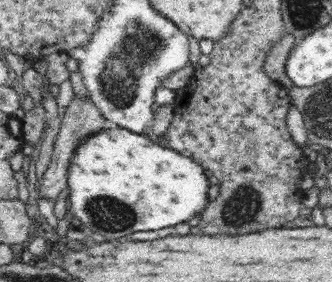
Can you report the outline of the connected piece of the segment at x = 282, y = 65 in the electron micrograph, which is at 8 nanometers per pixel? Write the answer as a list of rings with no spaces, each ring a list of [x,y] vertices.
[[[286,33],[278,42],[272,46],[266,55],[263,69],[264,72],[275,82],[278,82],[287,89],[293,87],[293,82],[286,74],[286,61],[289,52],[298,42],[296,37]]]

